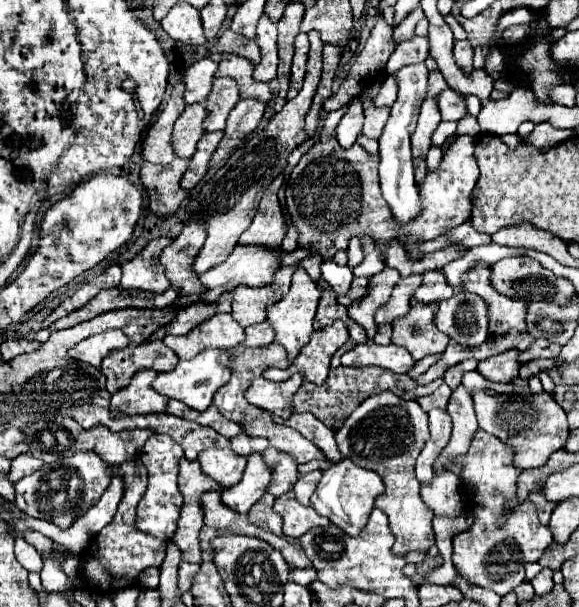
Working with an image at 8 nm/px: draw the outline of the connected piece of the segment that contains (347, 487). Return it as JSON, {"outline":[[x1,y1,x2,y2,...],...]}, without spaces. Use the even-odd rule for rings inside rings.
{"outline":[[342,458,340,462,336,462,328,470,324,470,318,488,316,488,314,496,310,498,310,504,320,516,330,518,332,524,336,524,340,530,344,530,350,536,358,536,360,530,368,522,368,514,374,508,376,496,380,496,382,492,384,492,384,482,376,472,360,468,352,460]]}

